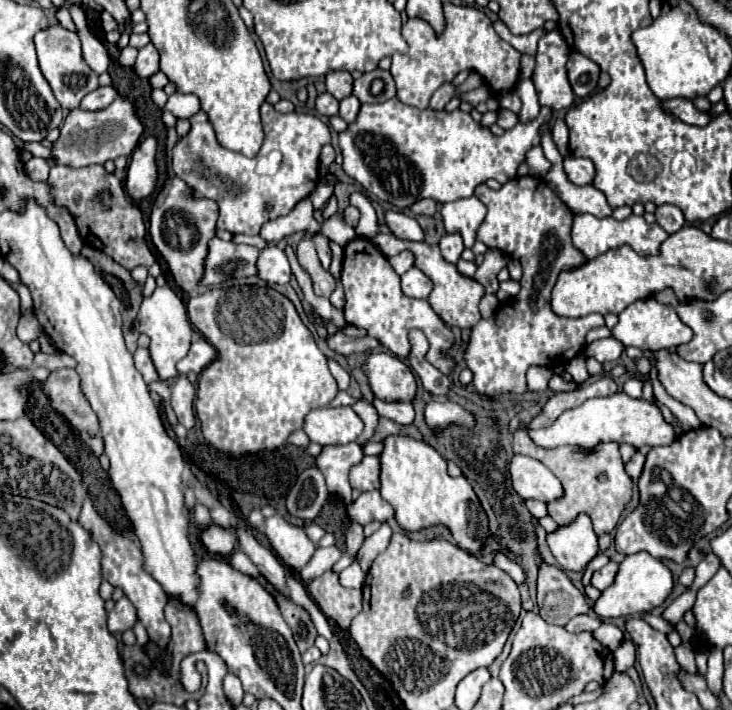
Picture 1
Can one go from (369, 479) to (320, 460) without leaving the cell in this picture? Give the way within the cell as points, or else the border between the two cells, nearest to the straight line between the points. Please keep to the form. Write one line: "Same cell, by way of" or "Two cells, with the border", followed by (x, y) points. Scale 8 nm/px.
Two cells, with the border (354, 492), (348, 482), (349, 471), (353, 468), (353, 465), (357, 465), (357, 463), (360, 463), (363, 460), (364, 454)

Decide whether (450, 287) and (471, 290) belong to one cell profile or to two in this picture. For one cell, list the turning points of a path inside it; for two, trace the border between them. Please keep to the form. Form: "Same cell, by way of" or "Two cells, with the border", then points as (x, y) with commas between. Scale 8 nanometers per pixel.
Same cell, by way of (458, 293)

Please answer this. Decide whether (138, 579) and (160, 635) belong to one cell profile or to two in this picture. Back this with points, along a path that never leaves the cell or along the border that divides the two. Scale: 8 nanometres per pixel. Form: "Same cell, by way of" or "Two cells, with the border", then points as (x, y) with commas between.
Same cell, by way of (145, 606)

